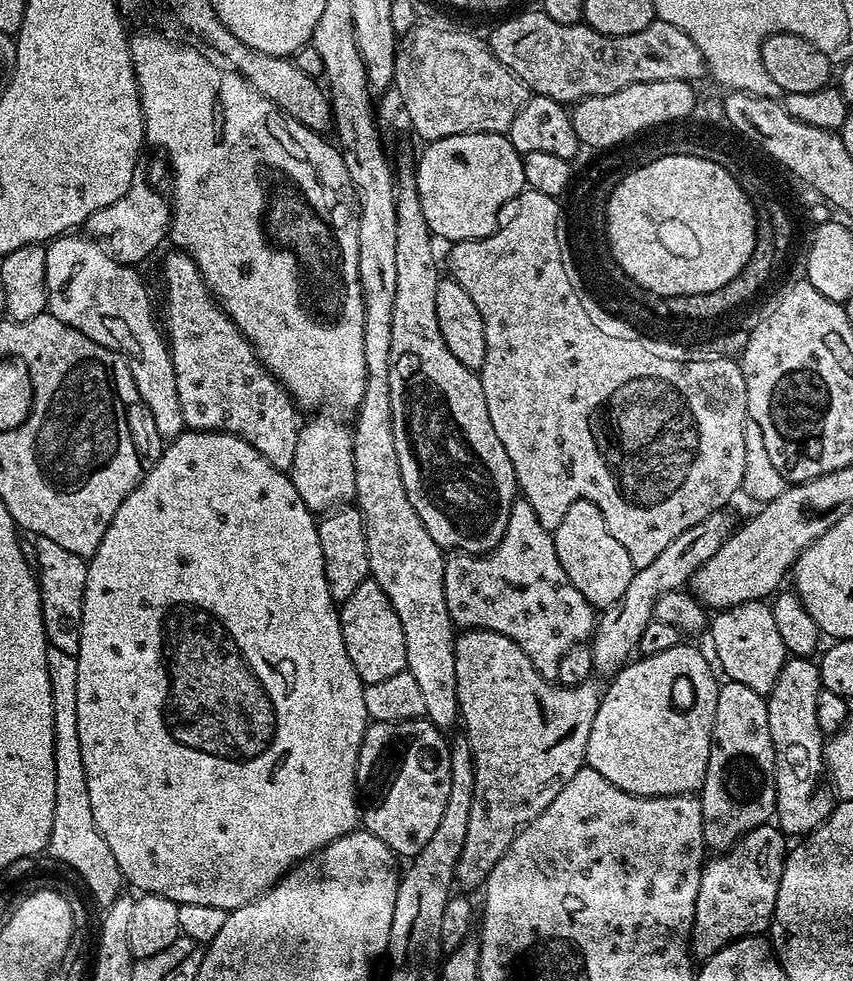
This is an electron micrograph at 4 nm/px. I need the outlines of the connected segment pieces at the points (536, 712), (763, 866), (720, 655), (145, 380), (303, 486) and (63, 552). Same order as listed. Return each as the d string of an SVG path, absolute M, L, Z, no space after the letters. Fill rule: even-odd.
M485 628L464 630L457 635L454 674L456 675L456 693L460 703L459 719L462 721L462 728L464 724L465 733L463 732L463 735L467 739L474 758L474 802L470 802L470 822L466 822L466 842L463 843L462 854L458 858L455 883L459 887L461 884L464 888L479 889L488 881L490 870L494 870L494 866L498 866L498 858L502 858L502 854L506 854L506 850L512 845L520 829L525 828L534 818L538 818L538 814L542 814L542 810L546 810L546 806L550 806L550 802L554 802L554 798L558 798L558 790L562 790L562 786L566 786L566 782L570 782L570 778L574 778L574 774L578 774L578 770L585 767L584 755L586 746L590 742L590 726L594 726L594 714L598 714L602 688L601 685L596 685L597 681L592 678L571 686L543 680L538 674L538 670L530 662L530 658L522 650L522 646L518 646L518 642L506 638L506 634L498 634Z
M769 822L747 832L731 848L713 855L701 868L690 945L691 955L697 961L708 960L714 954L718 954L718 950L722 950L728 944L733 944L736 940L747 936L758 936L771 929L774 906L778 902L778 882L782 882L784 860L790 851L790 844L787 842L789 843L785 833L781 832L775 823Z
M747 600L733 608L721 608L711 617L712 648L716 651L715 663L720 663L719 671L727 679L750 686L754 694L767 697L782 674L782 666L790 658L790 653L778 635L771 607L762 600Z
M65 234L57 236L46 247L46 290L48 291L48 307L46 311L54 318L66 322L66 326L74 326L86 338L98 342L98 346L106 346L114 350L130 366L130 374L134 378L134 386L138 386L138 394L142 402L146 402L146 410L150 410L150 418L154 418L154 426L158 430L161 441L175 440L186 429L182 418L182 405L178 403L178 378L174 378L174 362L170 345L165 333L156 325L156 316L152 313L152 300L148 297L148 288L139 276L137 269L130 264L122 264L111 251L108 252L103 243L84 234Z
M316 414L313 420L305 419L300 425L298 447L290 475L298 498L314 514L327 514L349 502L355 501L354 450L352 449L352 428L332 416Z
M38 536L34 543L34 571L40 586L44 633L51 647L76 657L82 642L82 602L86 594L88 560L78 554L70 554L70 550L58 546L58 542L50 542L50 538Z

